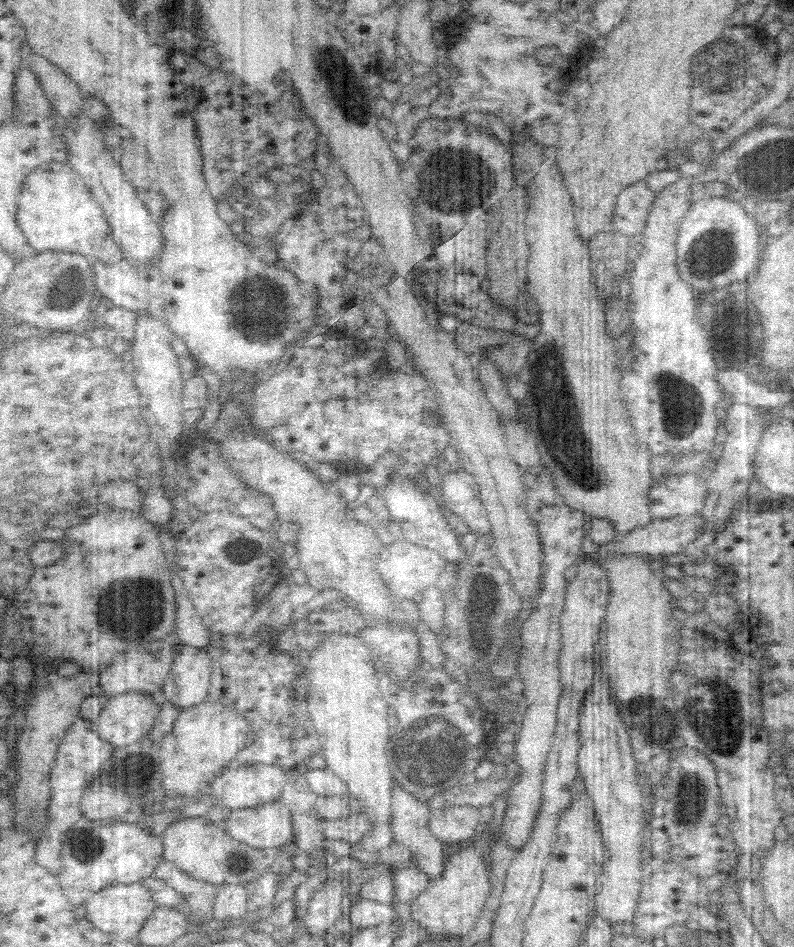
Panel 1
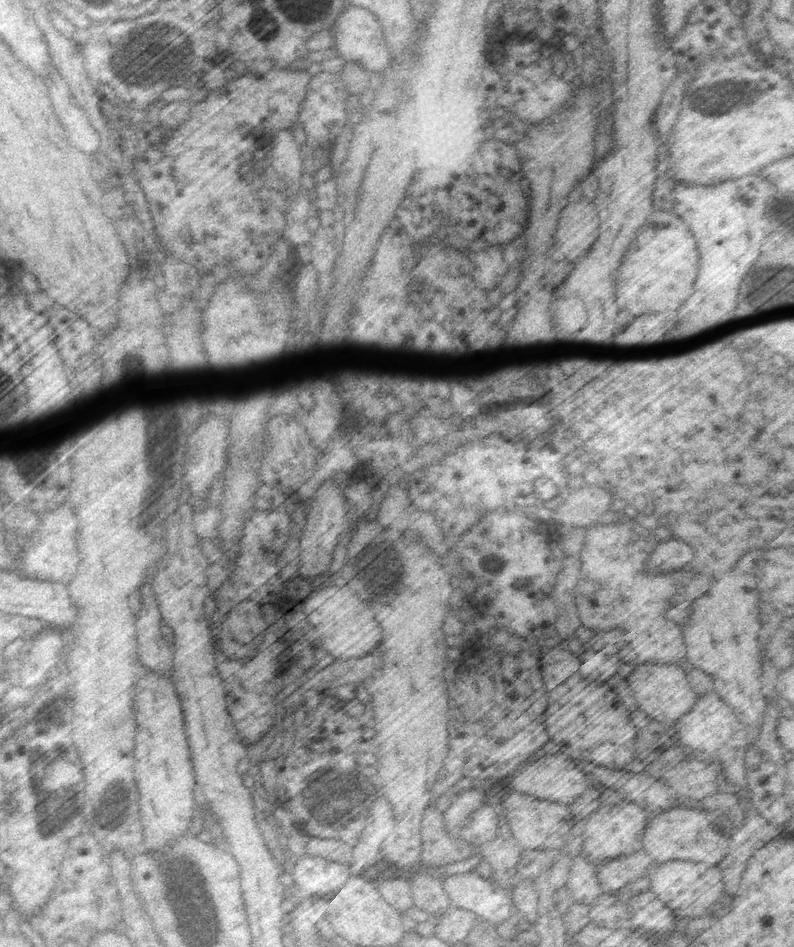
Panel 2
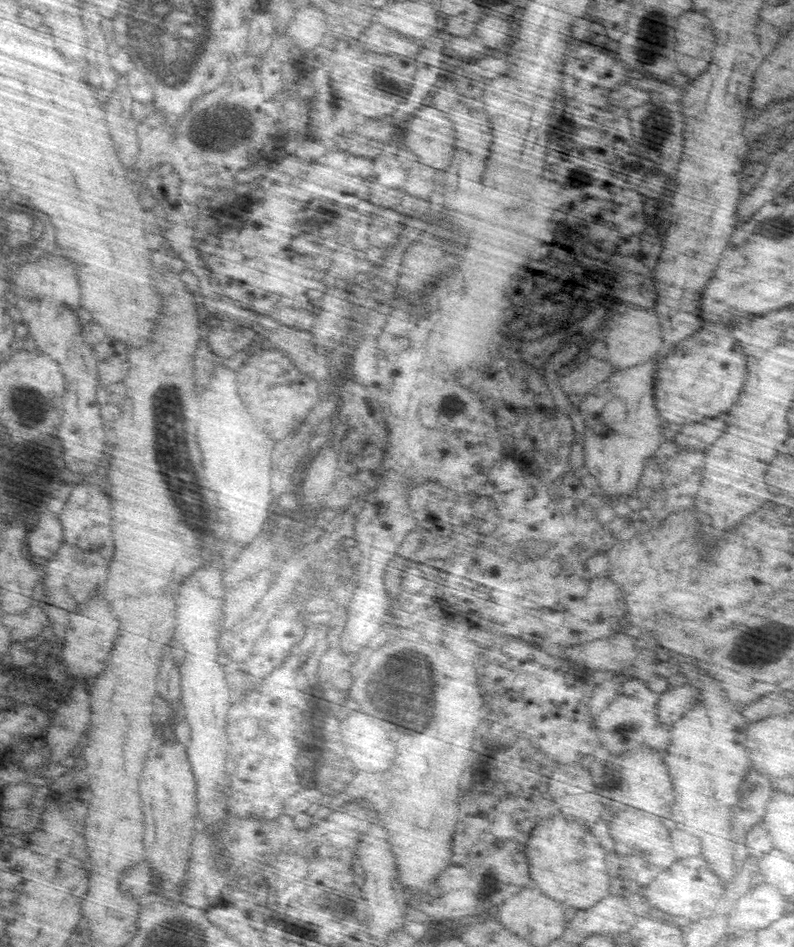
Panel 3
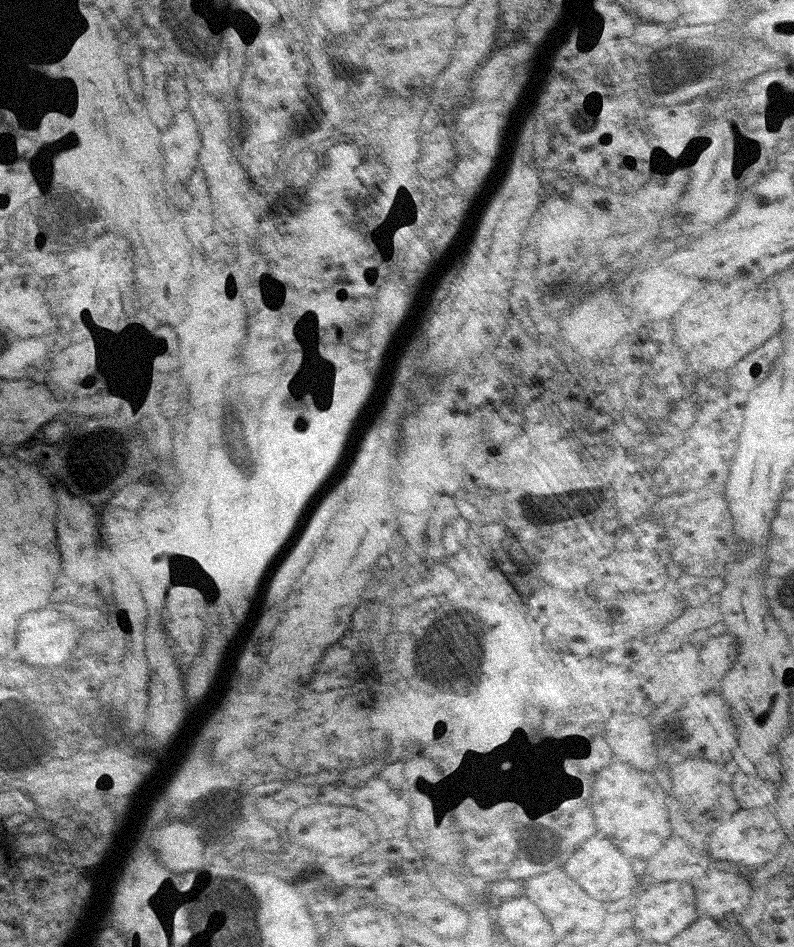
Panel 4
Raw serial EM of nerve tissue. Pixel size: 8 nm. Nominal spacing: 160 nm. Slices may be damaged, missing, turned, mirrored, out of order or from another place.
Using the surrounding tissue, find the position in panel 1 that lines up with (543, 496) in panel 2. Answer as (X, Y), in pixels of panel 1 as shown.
(181, 493)

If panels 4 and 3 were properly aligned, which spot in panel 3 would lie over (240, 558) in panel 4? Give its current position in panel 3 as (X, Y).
(169, 570)

